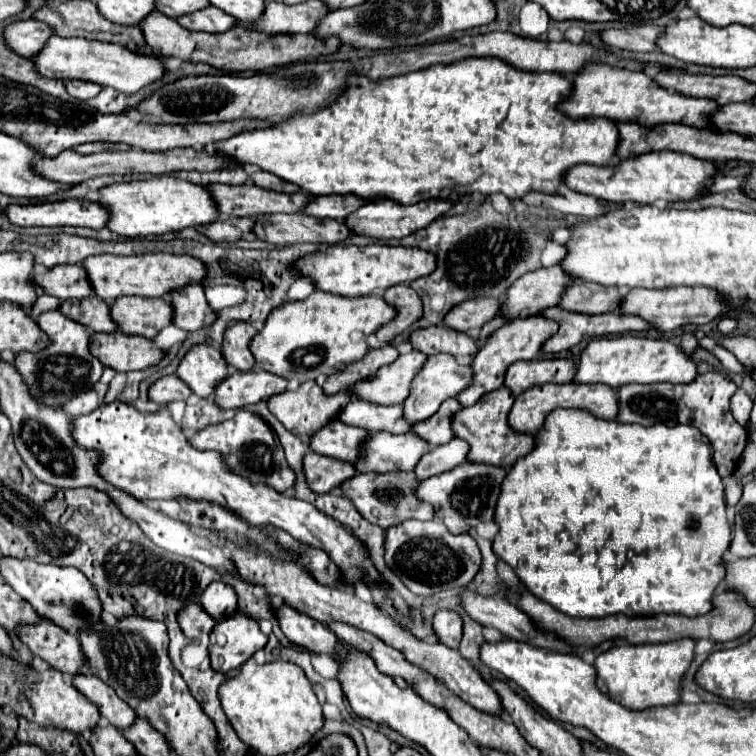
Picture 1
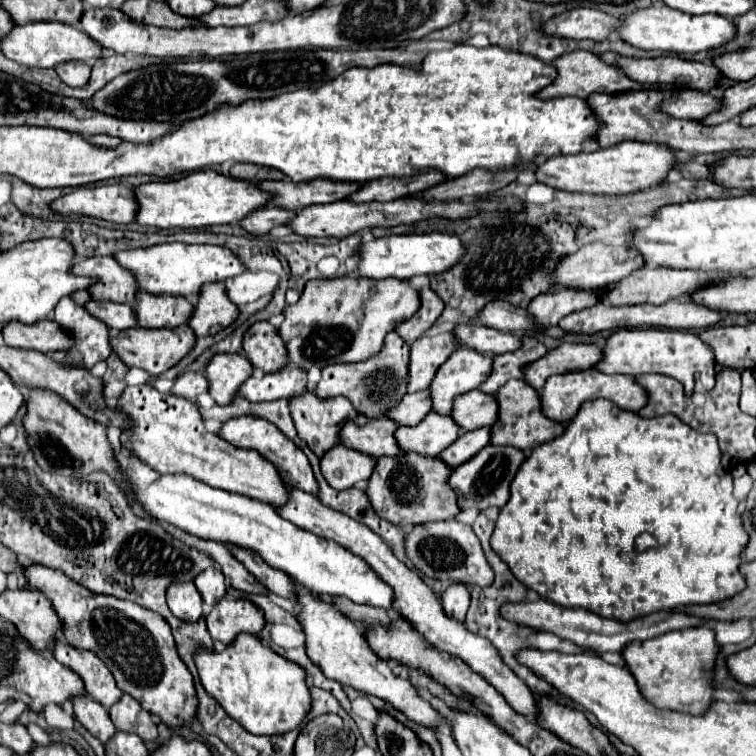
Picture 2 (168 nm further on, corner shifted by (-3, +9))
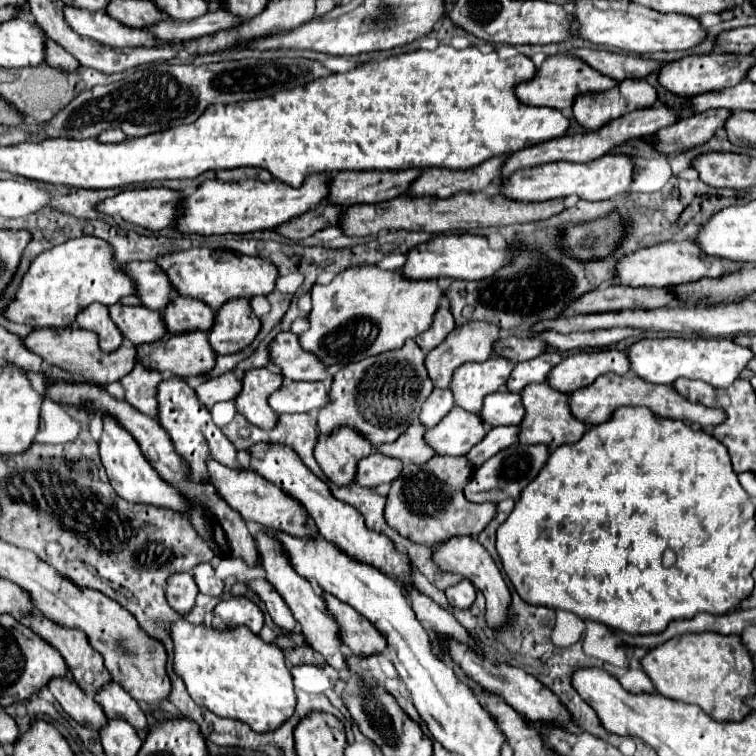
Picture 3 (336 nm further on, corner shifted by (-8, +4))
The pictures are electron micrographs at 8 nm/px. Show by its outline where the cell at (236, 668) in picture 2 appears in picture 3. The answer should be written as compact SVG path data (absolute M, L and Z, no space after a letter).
M179 620L171 626L171 636L175 642L173 668L183 678L195 704L205 706L217 716L245 722L261 734L277 730L293 716L297 696L283 652L263 642L245 626L219 632Z

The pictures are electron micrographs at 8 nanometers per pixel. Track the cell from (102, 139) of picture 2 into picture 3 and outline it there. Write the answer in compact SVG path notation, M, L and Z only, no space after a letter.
M105 130L97 140L103 144L117 144L117 142L125 140L125 134L121 130Z

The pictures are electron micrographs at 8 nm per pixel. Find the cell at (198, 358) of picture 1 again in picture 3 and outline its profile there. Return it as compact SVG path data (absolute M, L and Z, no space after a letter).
M251 368L243 372L243 388L233 400L239 414L243 414L251 424L261 428L273 428L277 414L269 408L267 396L275 392L283 382L283 376L273 368Z

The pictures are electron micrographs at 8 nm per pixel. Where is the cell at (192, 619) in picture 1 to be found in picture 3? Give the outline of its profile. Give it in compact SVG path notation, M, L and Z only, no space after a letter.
M175 574L171 582L167 582L167 602L181 616L189 614L195 608L195 598L199 594L197 584L191 574Z

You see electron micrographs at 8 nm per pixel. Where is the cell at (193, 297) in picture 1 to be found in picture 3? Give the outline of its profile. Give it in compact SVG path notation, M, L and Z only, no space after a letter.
M233 298L215 312L215 322L207 332L209 344L217 354L233 354L253 342L259 332L259 318L251 312L245 298Z

